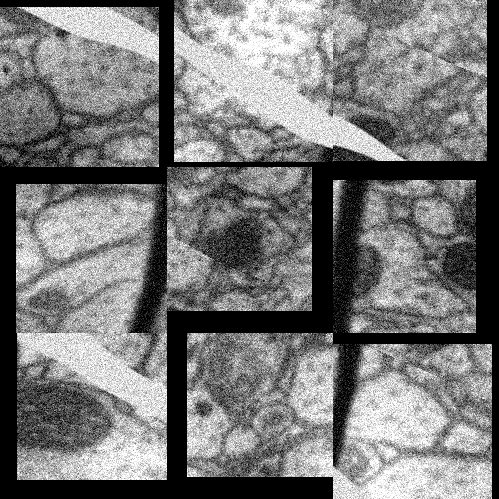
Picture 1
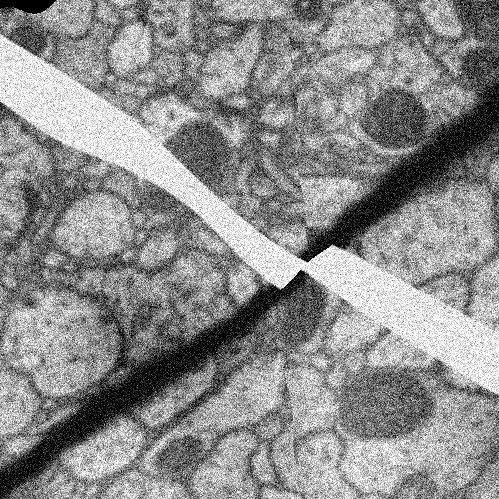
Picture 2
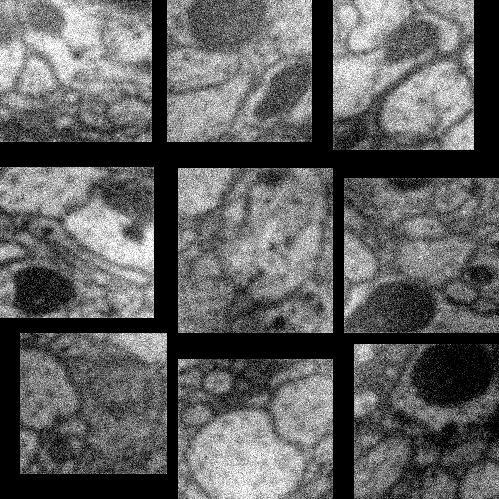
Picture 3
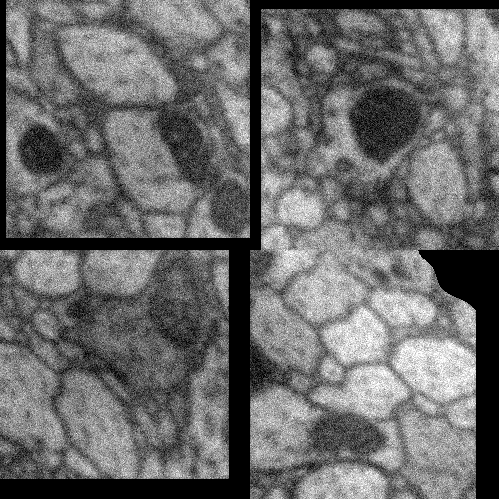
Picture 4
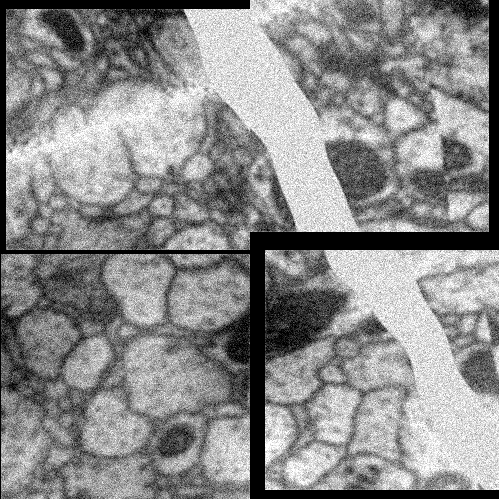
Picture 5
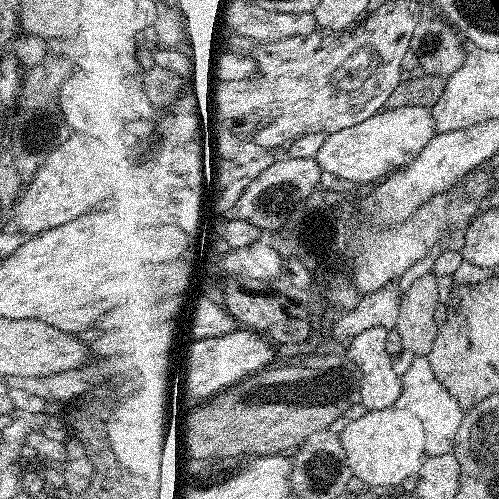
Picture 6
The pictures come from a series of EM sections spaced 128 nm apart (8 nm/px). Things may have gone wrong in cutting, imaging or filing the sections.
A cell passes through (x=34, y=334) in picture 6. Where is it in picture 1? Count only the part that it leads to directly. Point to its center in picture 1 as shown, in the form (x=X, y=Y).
(x=27, y=114)

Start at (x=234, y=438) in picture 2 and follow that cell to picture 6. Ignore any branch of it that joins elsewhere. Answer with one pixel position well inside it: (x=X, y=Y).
(x=382, y=386)

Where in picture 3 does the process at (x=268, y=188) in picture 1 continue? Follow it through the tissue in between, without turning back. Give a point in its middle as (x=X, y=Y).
(x=369, y=477)

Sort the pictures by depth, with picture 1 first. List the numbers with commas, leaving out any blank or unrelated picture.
1, 2, 3, 4, 5, 6

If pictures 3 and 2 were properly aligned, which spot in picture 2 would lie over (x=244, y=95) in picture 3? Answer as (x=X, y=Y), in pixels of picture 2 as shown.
(x=354, y=315)

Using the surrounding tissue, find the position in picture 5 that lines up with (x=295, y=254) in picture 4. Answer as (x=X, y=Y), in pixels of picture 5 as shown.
(x=408, y=437)

